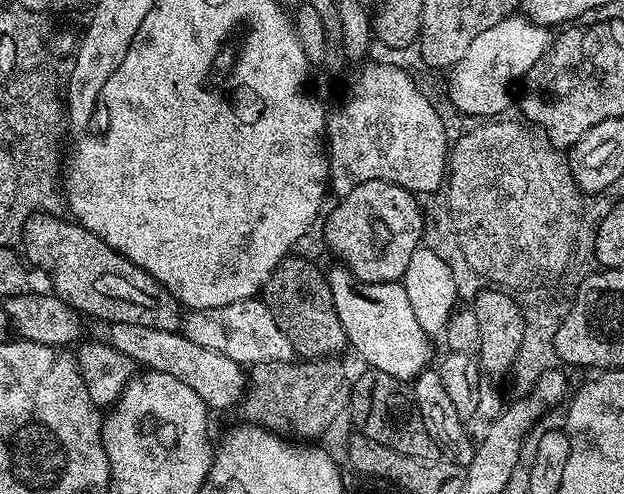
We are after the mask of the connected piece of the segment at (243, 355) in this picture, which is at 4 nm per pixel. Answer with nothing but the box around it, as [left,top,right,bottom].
[181,297,291,364]

